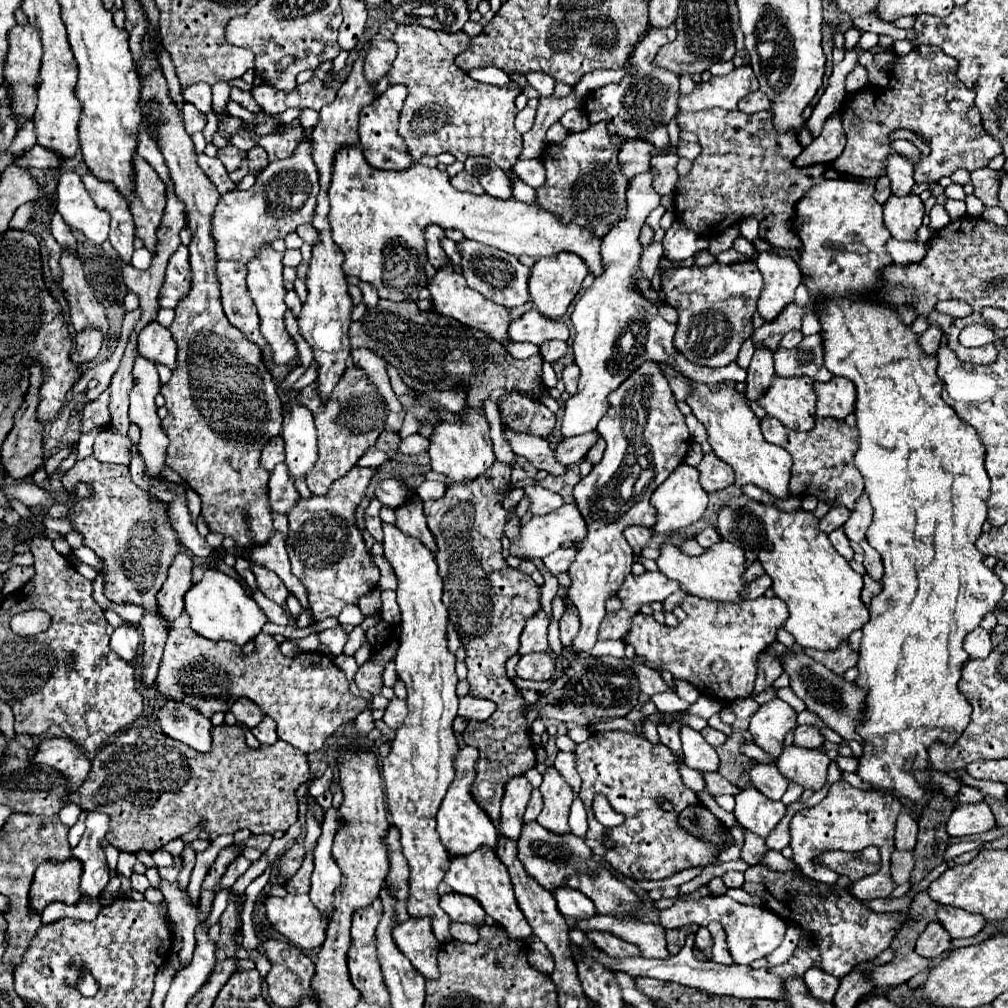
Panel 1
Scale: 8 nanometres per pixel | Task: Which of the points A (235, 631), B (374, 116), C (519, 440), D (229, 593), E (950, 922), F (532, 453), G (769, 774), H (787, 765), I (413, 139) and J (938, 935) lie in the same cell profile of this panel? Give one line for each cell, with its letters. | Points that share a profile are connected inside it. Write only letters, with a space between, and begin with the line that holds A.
A D
B
C F
E
G
H
I
J

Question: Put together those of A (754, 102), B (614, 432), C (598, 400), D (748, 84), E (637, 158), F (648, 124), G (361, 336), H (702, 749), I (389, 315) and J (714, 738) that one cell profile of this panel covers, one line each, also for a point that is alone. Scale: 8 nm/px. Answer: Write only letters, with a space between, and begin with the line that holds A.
A
B
C
D
E
F
G I
H
J

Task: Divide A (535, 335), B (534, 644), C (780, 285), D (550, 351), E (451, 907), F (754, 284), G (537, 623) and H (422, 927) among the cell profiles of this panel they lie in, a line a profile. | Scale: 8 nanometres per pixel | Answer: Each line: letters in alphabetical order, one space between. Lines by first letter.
A
B G
C
D
E
F
H

